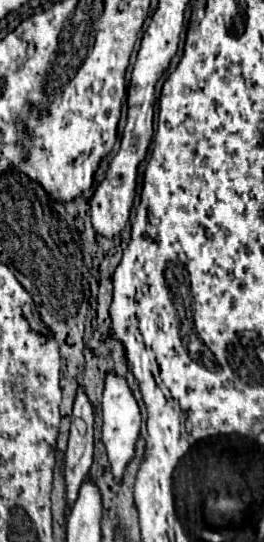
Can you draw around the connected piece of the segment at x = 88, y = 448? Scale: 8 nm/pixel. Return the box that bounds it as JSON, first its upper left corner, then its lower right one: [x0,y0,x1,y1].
[66,386,94,502]

